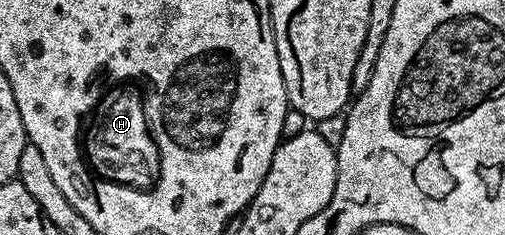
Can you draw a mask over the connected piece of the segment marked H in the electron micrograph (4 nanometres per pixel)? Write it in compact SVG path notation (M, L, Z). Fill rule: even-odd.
M114 90L106 98L96 128L92 124L88 126L88 154L95 177L113 184L124 182L125 188L136 188L136 194L144 194L160 182L164 154L154 141L148 110L134 90Z

